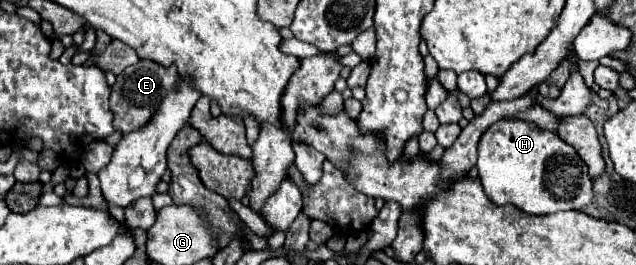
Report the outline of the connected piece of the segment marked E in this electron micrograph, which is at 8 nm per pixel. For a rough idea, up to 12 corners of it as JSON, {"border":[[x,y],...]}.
{"border":[[152,60],[118,74],[110,108],[124,134],[146,126],[180,76]]}

